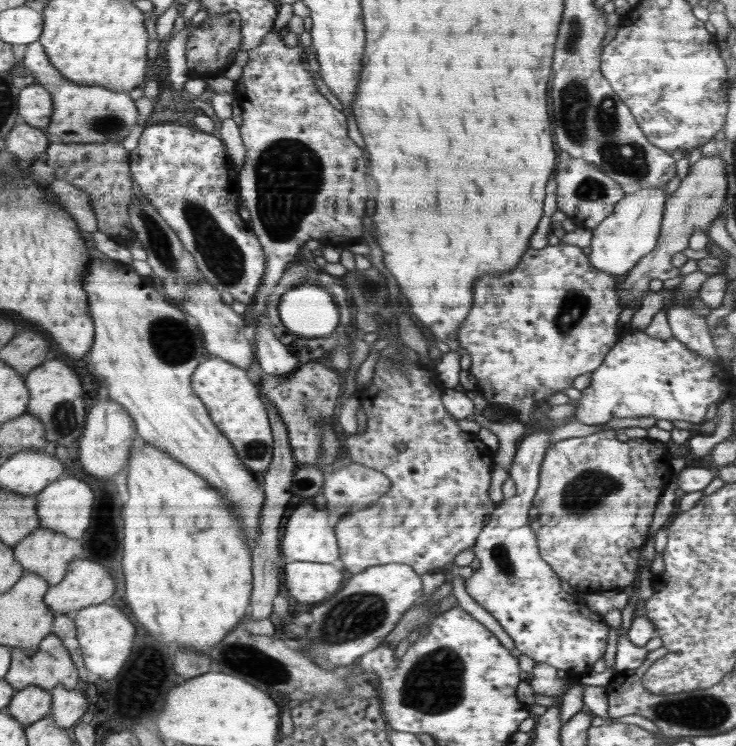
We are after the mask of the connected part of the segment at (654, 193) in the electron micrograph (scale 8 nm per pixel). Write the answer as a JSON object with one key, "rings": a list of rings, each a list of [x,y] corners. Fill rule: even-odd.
{"rings":[[[665,188],[640,189],[625,194],[612,214],[592,229],[589,261],[596,269],[610,275],[628,274],[642,256],[656,247],[665,210]]]}

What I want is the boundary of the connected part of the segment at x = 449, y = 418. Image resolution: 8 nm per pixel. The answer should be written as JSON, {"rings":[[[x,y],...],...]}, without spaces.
{"rings":[[[379,359],[375,364],[374,374],[370,384],[364,387],[368,388],[363,388],[358,391],[358,399],[360,399],[360,406],[367,416],[367,429],[363,433],[347,436],[343,442],[354,463],[382,471],[392,481],[392,484],[387,493],[384,493],[378,500],[364,508],[364,510],[340,518],[340,522],[338,522],[338,526],[335,528],[337,544],[340,548],[340,562],[342,562],[338,566],[343,571],[344,568],[348,570],[348,572],[345,572],[347,577],[358,574],[370,566],[385,565],[388,563],[402,563],[411,566],[419,575],[426,572],[432,573],[443,570],[446,564],[454,562],[456,554],[460,554],[460,552],[474,546],[484,526],[486,514],[490,514],[495,509],[494,501],[492,501],[492,498],[488,494],[492,480],[495,452],[490,451],[488,446],[484,445],[478,436],[462,431],[458,426],[456,418],[446,411],[444,404],[442,404],[444,388],[433,371],[418,370],[416,365],[409,364],[406,364],[406,366],[390,366],[390,362]]]}

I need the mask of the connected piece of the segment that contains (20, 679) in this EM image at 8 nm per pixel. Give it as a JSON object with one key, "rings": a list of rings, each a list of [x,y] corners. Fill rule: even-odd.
{"rings":[[[50,634],[42,639],[38,651],[33,656],[26,657],[25,652],[20,647],[12,648],[12,665],[4,679],[10,682],[16,691],[26,687],[26,685],[36,685],[51,691],[59,684],[64,685],[68,690],[76,689],[79,676],[78,668],[74,665],[70,651],[64,646],[62,639]]]}

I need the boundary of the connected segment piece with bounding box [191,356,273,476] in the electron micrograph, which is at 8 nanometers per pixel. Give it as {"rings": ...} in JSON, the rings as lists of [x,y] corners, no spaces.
{"rings":[[[209,356],[196,367],[191,385],[216,427],[232,443],[240,461],[258,476],[262,475],[272,462],[273,436],[268,412],[247,370],[220,357]]]}

